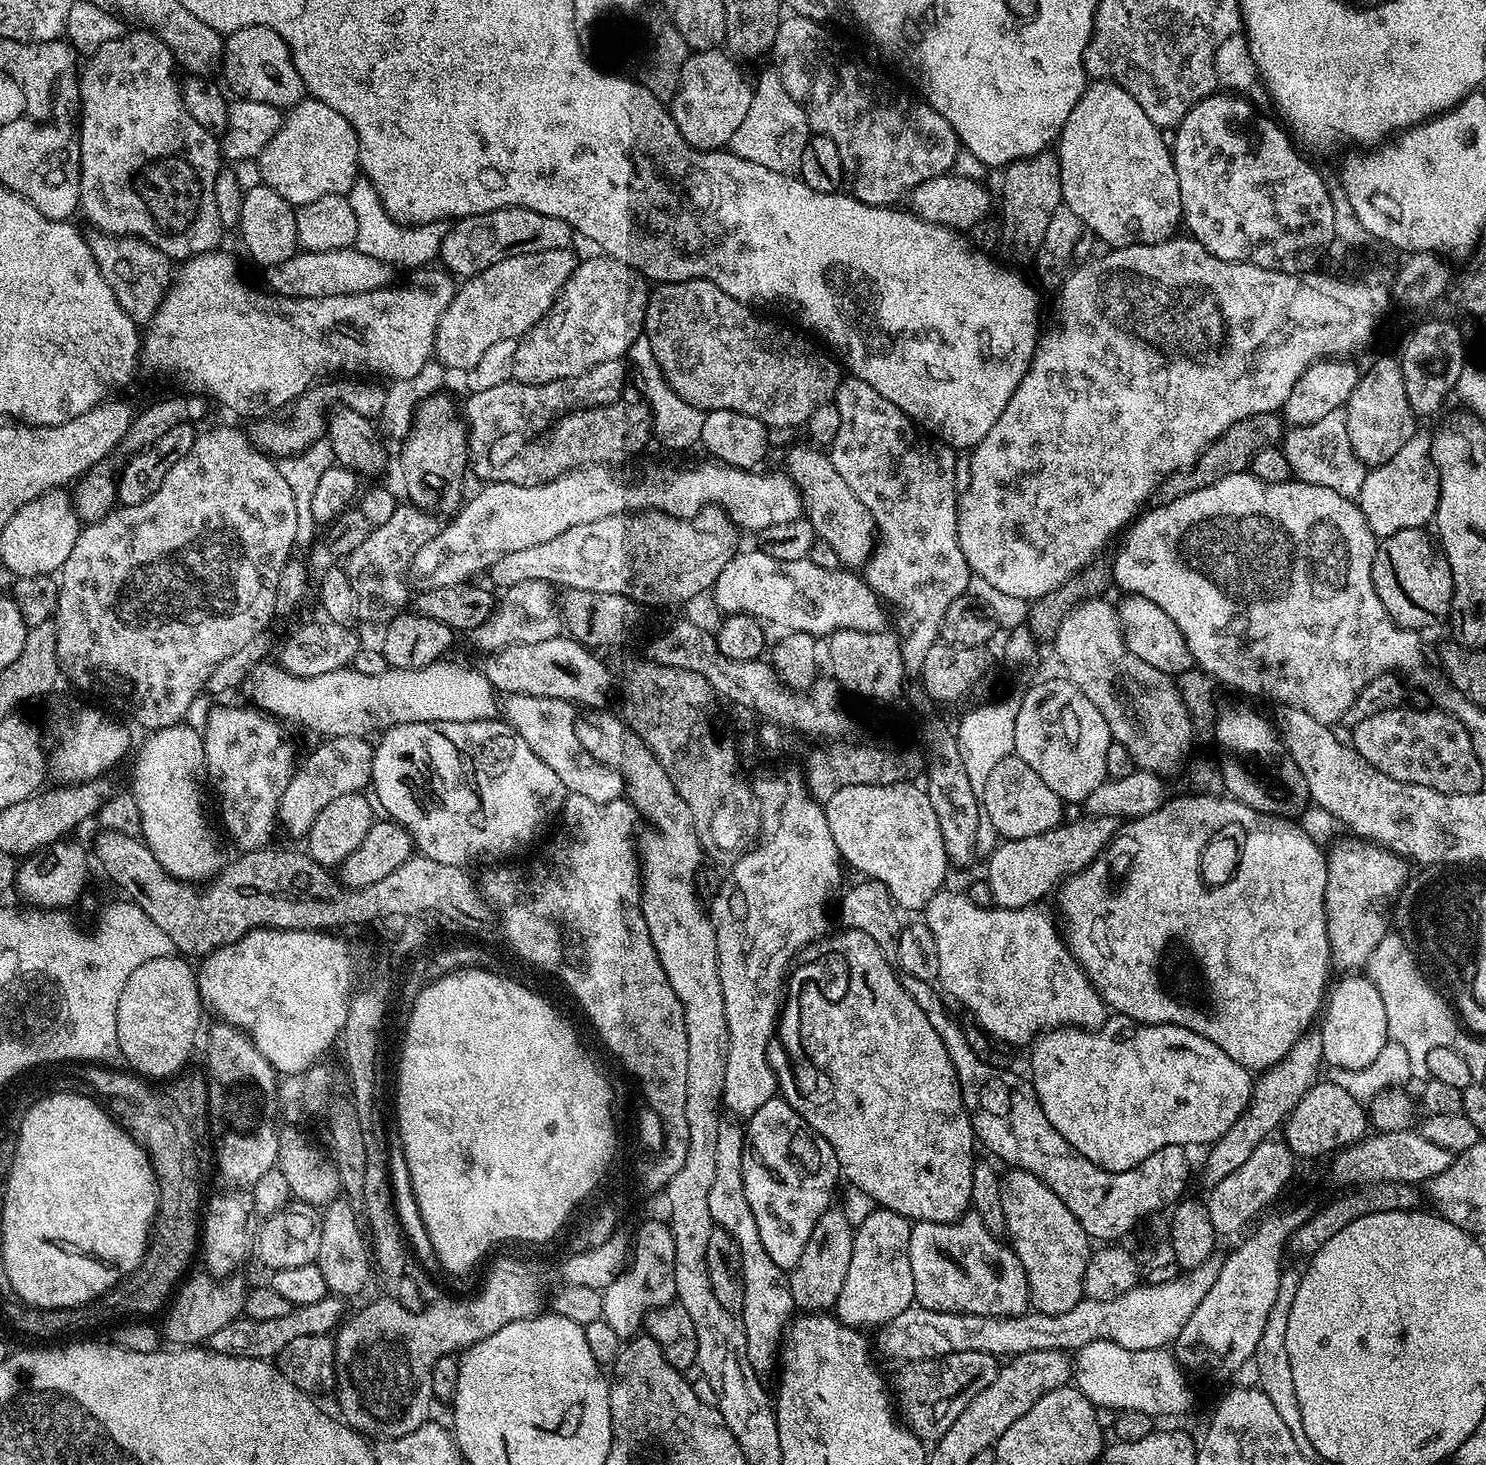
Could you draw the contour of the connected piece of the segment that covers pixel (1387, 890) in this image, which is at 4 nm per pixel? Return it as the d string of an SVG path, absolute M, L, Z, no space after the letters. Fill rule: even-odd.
M1365 838L1348 839L1341 844L1333 843L1332 853L1327 853L1324 909L1333 965L1337 969L1360 970L1368 963L1386 933L1384 903L1388 896L1395 897L1409 879L1409 861L1400 857L1403 855Z

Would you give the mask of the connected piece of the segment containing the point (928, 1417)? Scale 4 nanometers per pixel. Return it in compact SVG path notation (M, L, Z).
M963 1352L962 1354L946 1354L942 1358L907 1361L901 1367L904 1369L896 1376L894 1400L908 1431L925 1442L939 1440L946 1434L946 1430L950 1430L950 1426L958 1418L958 1414L962 1414L966 1410L966 1406L970 1406L970 1402L974 1398L978 1398L978 1394L982 1394L982 1390L986 1390L986 1386L990 1386L990 1382L994 1382L994 1378L998 1378L1001 1367L1001 1361L997 1357L985 1352Z

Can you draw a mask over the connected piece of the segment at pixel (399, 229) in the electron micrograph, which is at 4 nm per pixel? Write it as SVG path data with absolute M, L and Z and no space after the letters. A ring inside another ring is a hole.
M366 178L357 179L356 185L346 195L354 210L354 218L358 218L358 234L354 246L362 254L370 254L370 258L378 258L378 262L386 262L397 269L420 268L439 257L446 231L443 223L409 226L392 220L380 201L380 195Z

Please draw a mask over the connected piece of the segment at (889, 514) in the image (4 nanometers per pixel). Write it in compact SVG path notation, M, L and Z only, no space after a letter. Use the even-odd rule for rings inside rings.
M851 374L845 375L836 388L834 403L838 414L842 418L842 423L838 426L838 438L834 438L834 442L830 445L832 465L834 470L838 470L838 474L842 474L842 482L846 482L846 486L850 486L854 498L858 498L858 502L862 502L862 506L866 506L866 510L870 510L880 539L878 555L864 565L862 576L885 605L893 604L896 607L896 624L900 627L901 634L904 635L904 640L902 639L904 661L909 669L920 670L923 669L926 662L926 654L930 654L932 647L940 640L940 627L946 618L946 610L950 610L950 602L954 602L959 596L968 592L970 569L966 558L962 554L962 546L958 542L958 534L956 533L956 513L958 511L958 488L956 492L957 453L948 445L941 444L925 435L910 419L907 412L898 410L898 406L894 406L894 402L886 402L886 398L882 398L882 394L878 394L878 390L874 390L874 386L870 386L870 382L862 382L862 378Z

